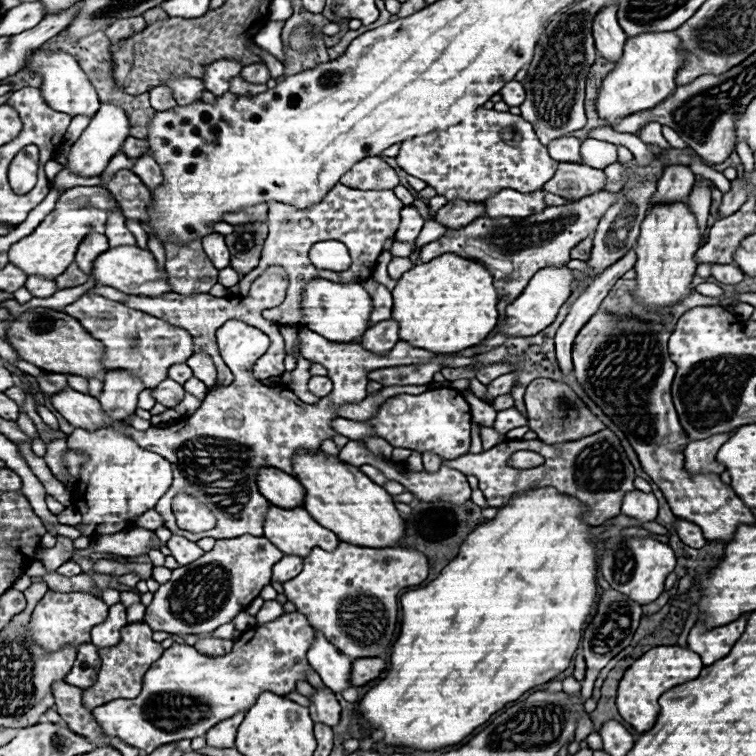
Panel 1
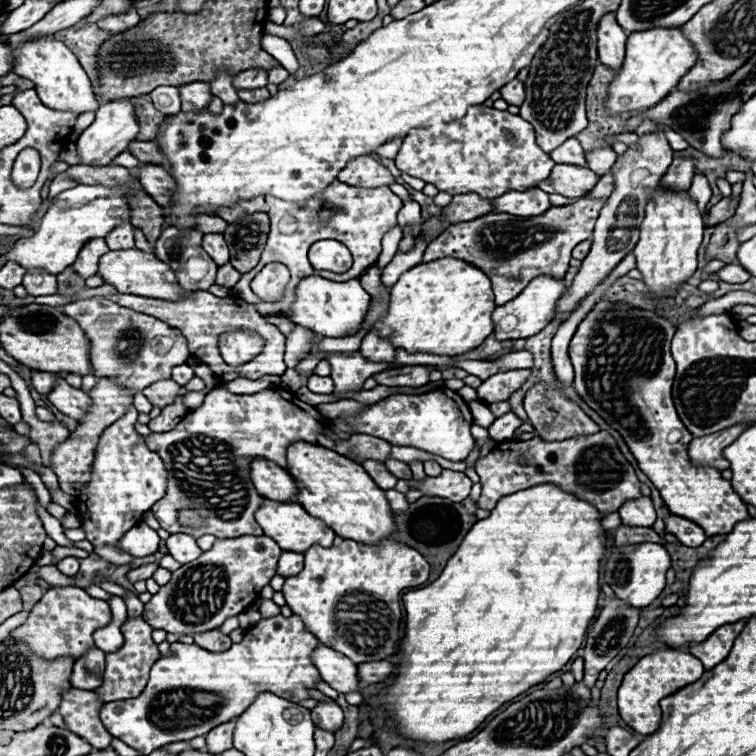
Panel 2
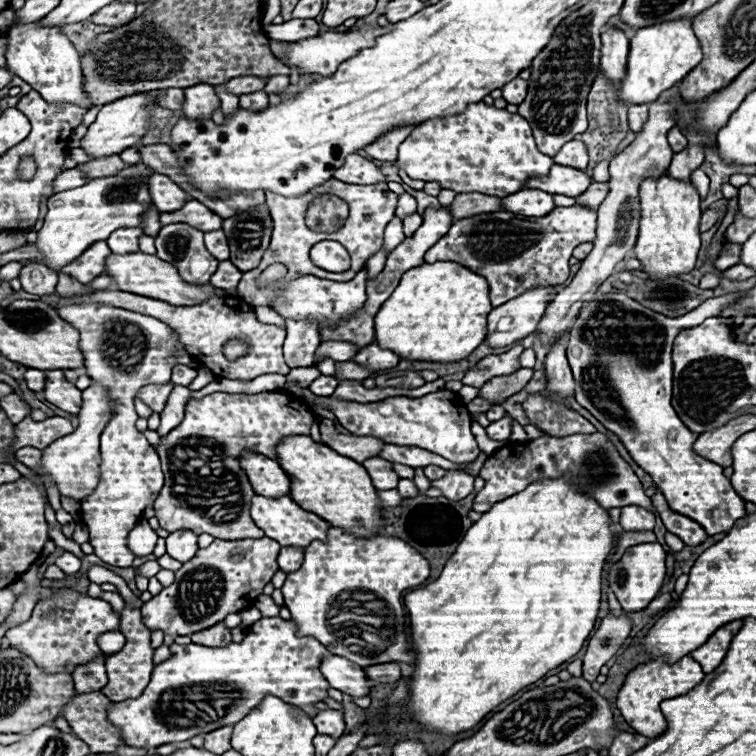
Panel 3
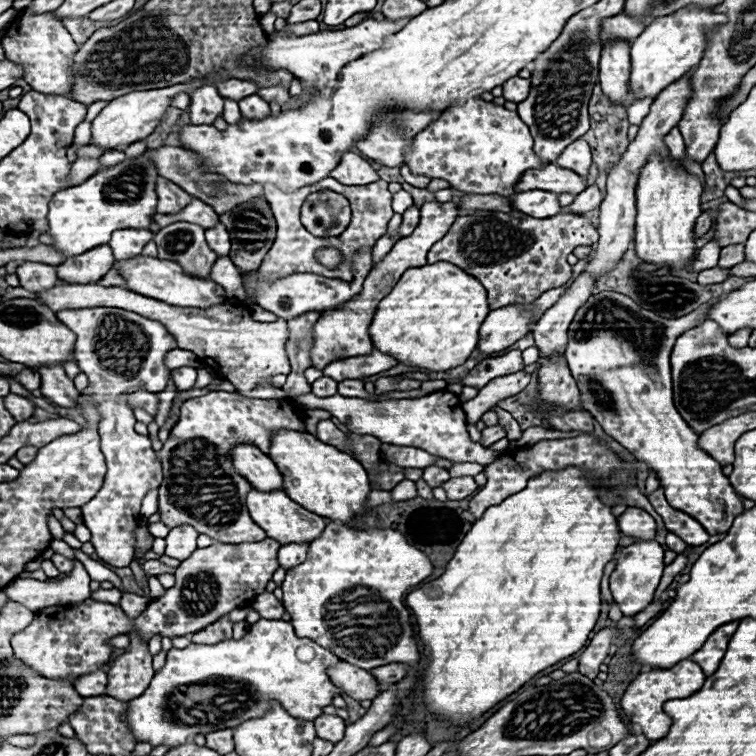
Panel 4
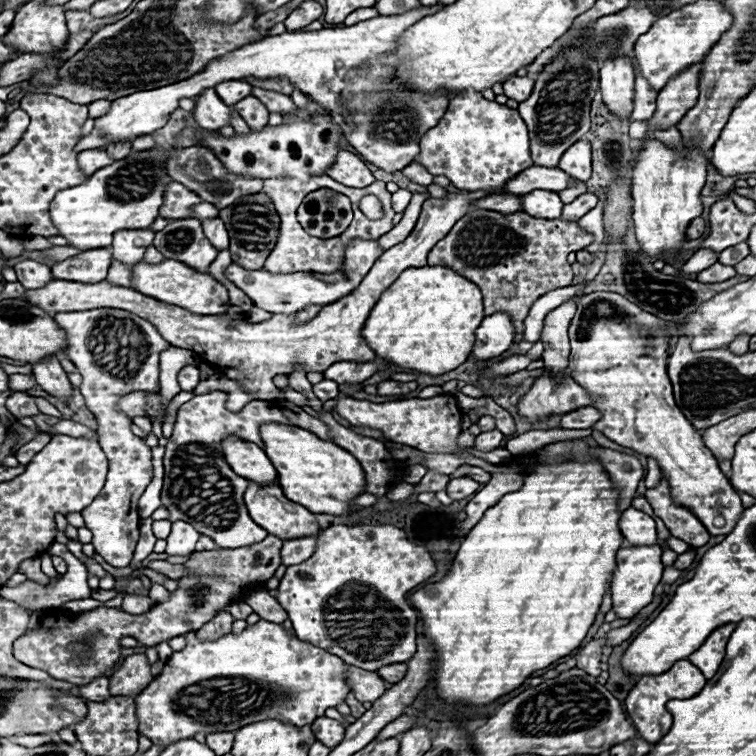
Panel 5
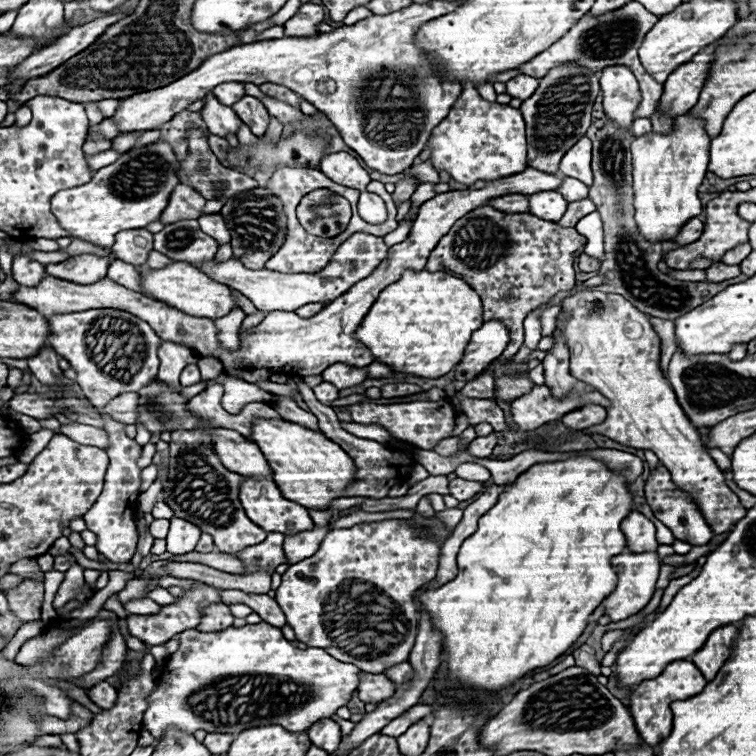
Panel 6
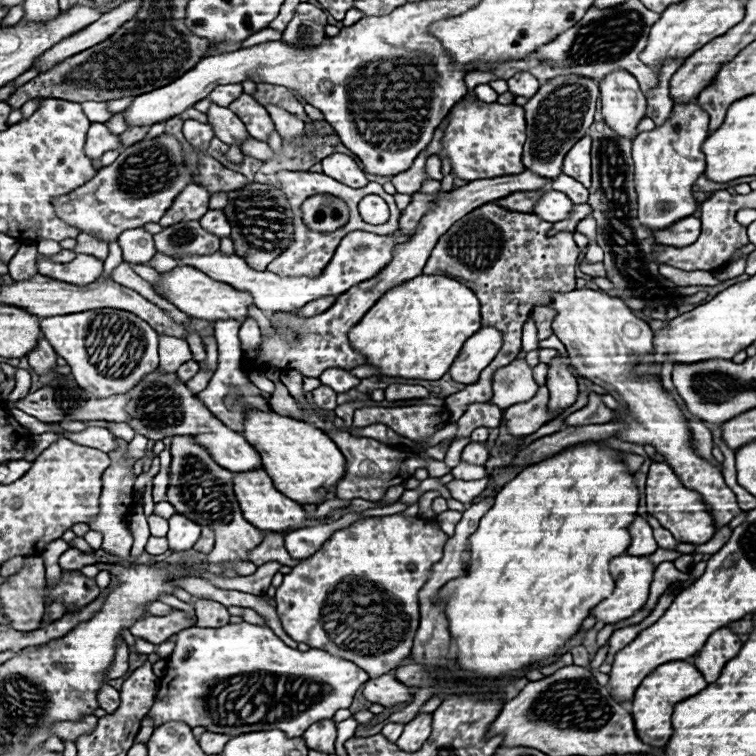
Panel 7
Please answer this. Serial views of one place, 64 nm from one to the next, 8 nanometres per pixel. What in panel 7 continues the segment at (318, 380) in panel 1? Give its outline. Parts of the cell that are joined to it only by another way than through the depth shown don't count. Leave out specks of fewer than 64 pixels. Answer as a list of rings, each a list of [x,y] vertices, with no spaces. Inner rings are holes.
[[[318,386],[316,390],[312,390],[312,396],[314,396],[314,402],[318,404],[318,408],[324,408],[324,410],[336,408],[336,394],[334,394],[332,388]]]

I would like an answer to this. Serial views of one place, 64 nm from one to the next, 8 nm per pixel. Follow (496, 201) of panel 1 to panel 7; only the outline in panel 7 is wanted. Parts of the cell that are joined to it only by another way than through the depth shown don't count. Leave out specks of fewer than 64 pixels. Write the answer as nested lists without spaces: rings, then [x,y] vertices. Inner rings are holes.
[[[548,190],[544,192],[536,206],[534,206],[534,214],[548,220],[548,222],[560,222],[564,220],[572,210],[572,202],[566,194],[556,192],[556,190]]]

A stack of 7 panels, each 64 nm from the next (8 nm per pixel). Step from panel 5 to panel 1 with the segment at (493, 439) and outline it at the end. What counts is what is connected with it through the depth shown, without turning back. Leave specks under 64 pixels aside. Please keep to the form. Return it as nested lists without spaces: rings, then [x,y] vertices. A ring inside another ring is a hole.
[[[514,406],[508,408],[508,410],[500,410],[498,416],[496,416],[496,422],[494,422],[494,428],[500,434],[506,434],[506,432],[510,432],[514,428],[520,428],[520,426],[526,426],[526,418]]]

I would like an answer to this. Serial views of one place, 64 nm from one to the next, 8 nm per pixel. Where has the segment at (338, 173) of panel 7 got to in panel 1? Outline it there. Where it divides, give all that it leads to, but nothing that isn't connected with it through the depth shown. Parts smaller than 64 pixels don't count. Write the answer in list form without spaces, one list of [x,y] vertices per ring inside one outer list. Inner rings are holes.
[[[368,156],[356,162],[342,178],[342,184],[358,190],[394,190],[400,186],[396,170],[380,156]]]

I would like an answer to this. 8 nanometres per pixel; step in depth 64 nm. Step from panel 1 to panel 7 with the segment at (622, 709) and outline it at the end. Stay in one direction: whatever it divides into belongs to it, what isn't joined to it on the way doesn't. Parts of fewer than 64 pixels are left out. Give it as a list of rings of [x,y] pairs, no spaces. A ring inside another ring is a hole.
[[[684,660],[662,664],[654,674],[644,678],[632,700],[632,716],[634,716],[636,730],[638,730],[638,736],[642,738],[642,742],[646,742],[654,748],[666,746],[666,738],[670,738],[670,734],[674,732],[672,722],[670,722],[674,702],[682,702],[684,698],[698,694],[700,690],[706,688],[706,684],[708,682],[696,670],[696,666],[690,662],[684,662]]]

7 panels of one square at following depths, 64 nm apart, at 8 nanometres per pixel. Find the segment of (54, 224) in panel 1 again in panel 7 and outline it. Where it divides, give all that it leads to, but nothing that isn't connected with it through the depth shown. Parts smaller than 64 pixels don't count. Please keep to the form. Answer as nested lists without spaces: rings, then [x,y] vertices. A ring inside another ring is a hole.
[[[162,134],[154,140],[142,140],[120,152],[118,160],[96,172],[84,186],[58,196],[54,210],[60,220],[80,232],[92,234],[102,242],[114,242],[122,230],[142,228],[148,222],[158,222],[170,208],[176,194],[190,184],[192,170],[182,160],[182,146],[176,138]]]

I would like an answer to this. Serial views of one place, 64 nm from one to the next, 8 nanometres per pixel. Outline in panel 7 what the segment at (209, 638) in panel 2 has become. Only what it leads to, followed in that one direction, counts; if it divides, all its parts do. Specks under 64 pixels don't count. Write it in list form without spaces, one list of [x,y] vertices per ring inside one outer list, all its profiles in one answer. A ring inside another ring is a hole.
[[[196,600],[196,626],[200,628],[220,628],[230,624],[230,612],[226,606],[214,600]]]

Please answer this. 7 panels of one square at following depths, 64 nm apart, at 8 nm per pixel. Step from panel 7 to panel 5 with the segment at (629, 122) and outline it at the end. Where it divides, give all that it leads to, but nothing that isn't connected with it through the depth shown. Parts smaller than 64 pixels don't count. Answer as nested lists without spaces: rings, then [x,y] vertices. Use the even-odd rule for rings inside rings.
[[[612,56],[600,68],[600,90],[618,116],[630,116],[634,106],[634,66],[628,56]]]

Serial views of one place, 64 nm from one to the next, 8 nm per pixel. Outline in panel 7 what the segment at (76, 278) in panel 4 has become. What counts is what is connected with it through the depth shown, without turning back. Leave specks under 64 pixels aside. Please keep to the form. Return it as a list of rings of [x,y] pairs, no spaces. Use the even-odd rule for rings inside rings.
[[[78,254],[72,262],[66,264],[38,260],[38,272],[48,278],[58,278],[60,282],[74,282],[76,286],[84,286],[86,282],[94,282],[102,276],[102,262],[88,254]]]

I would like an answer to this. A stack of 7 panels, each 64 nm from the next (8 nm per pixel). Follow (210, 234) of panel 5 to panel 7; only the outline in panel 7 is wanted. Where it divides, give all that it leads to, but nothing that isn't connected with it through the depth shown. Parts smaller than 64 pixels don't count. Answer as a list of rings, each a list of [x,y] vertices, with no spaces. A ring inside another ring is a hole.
[[[208,210],[200,218],[200,224],[202,224],[204,230],[210,230],[218,238],[230,236],[230,224],[228,224],[228,220],[226,220],[226,216],[224,216],[222,210]]]

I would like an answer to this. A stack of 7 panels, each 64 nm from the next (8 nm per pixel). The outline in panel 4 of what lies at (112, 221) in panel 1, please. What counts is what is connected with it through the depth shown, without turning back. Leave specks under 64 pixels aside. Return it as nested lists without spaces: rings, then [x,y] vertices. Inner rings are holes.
[[[124,228],[116,230],[110,238],[110,246],[114,250],[114,258],[132,258],[134,254],[142,252],[142,246],[152,238],[152,232],[142,228]]]

